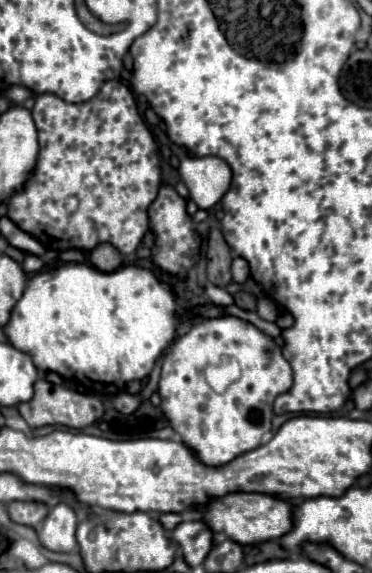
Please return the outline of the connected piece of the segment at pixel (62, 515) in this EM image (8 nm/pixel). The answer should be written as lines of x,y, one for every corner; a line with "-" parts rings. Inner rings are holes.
62,501
46,515
40,529
40,543
50,551
74,551
78,545
76,525
76,511

